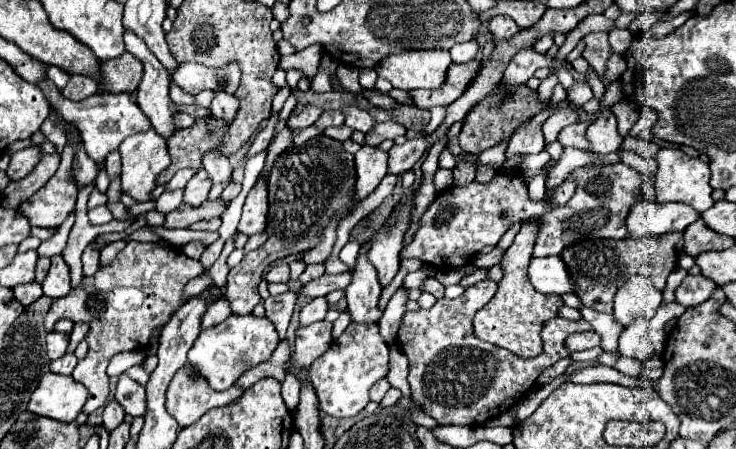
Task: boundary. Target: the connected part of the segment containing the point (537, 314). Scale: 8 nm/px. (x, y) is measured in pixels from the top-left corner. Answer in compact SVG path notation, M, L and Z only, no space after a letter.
M526 222L520 232L514 238L514 244L504 252L500 268L502 268L502 280L498 282L498 290L494 298L476 312L474 316L474 334L476 338L496 344L500 348L510 350L518 358L536 358L542 354L542 328L548 320L558 316L558 310L564 306L560 296L552 294L538 294L528 278L528 264L532 258L530 248L534 246L534 234L538 224Z

